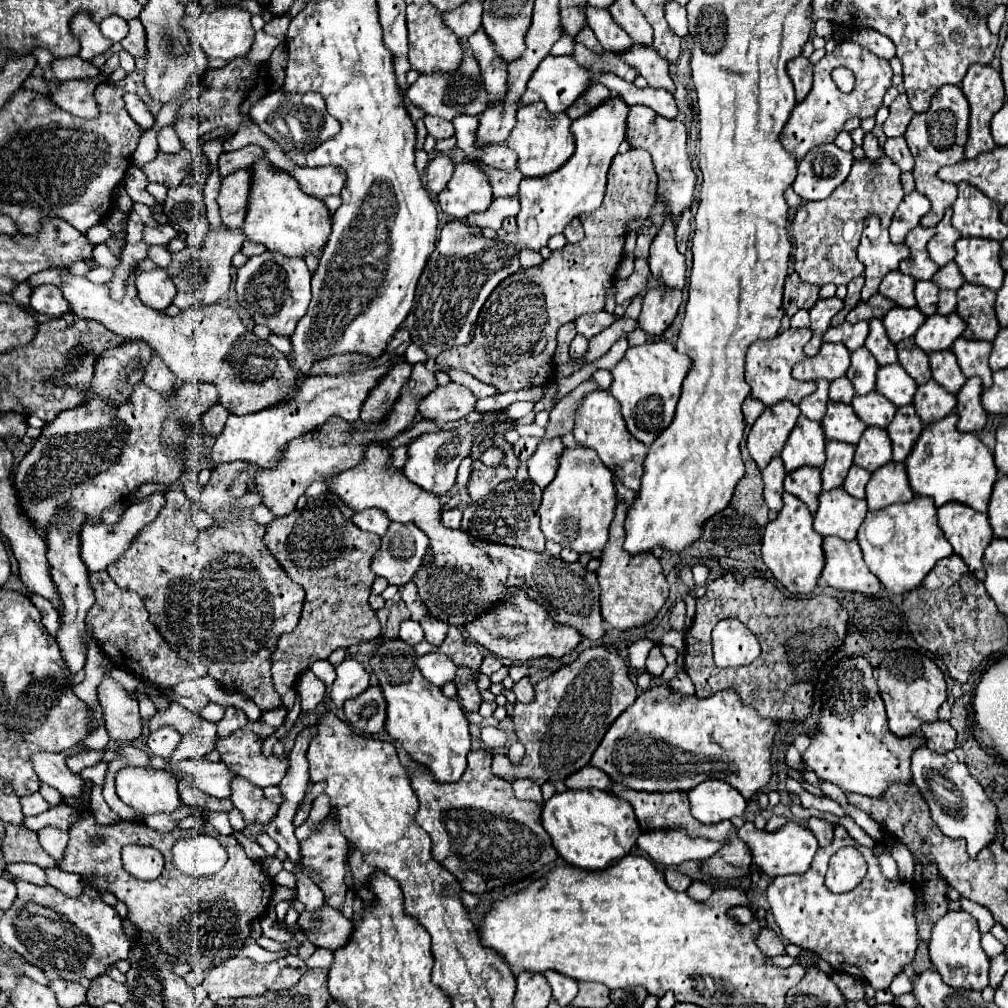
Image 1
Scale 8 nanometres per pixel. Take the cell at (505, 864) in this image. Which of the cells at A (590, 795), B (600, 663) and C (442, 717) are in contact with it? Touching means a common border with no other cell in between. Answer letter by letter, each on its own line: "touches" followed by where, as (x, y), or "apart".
A: touches (547, 832)
B: touches (495, 773)
C: touches (437, 779)

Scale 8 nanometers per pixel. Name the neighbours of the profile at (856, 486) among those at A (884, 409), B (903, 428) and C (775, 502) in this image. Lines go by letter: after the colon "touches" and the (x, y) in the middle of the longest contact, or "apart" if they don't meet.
A: apart
B: apart
C: apart

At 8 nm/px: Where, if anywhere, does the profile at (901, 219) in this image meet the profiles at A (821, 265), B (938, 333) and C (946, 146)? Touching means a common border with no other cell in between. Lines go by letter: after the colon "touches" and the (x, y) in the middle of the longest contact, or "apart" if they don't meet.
A: touches (895, 211)
B: apart
C: touches (929, 202)

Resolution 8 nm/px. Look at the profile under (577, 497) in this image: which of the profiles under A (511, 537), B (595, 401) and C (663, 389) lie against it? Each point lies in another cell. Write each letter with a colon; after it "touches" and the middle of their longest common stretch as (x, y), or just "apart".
A: touches (539, 516)
B: touches (598, 457)
C: apart

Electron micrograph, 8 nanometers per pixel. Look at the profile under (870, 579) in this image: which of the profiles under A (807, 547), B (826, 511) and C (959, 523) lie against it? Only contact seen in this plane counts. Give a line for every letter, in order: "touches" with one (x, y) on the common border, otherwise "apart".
A: touches (824, 558)
B: touches (840, 538)
C: apart

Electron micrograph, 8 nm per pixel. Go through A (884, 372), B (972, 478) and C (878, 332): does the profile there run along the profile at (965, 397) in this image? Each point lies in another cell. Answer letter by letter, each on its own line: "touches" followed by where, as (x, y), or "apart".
A: apart
B: touches (959, 429)
C: apart

